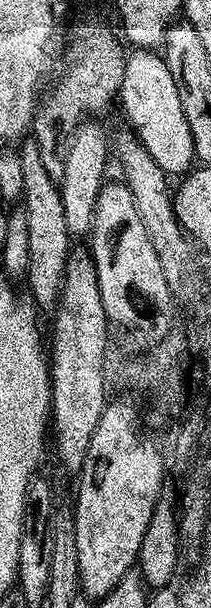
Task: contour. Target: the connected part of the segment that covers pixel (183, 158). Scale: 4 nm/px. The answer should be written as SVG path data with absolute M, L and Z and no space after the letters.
M153 53L128 54L119 105L120 101L121 109L130 121L128 124L145 144L145 150L166 174L184 174L194 164L191 127L187 127L187 115L183 115L183 103L179 103L179 87L175 87L175 79L167 67L164 56L157 54L156 57Z

